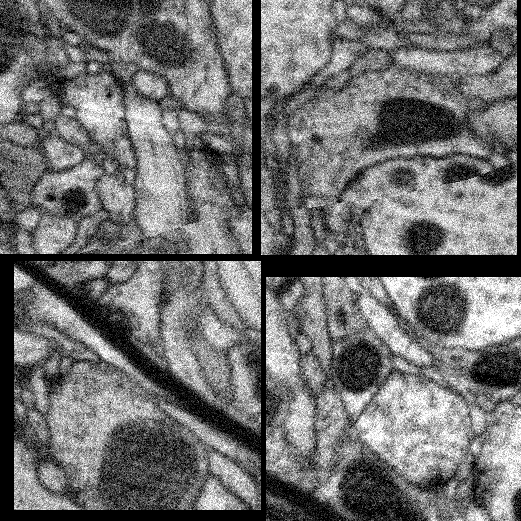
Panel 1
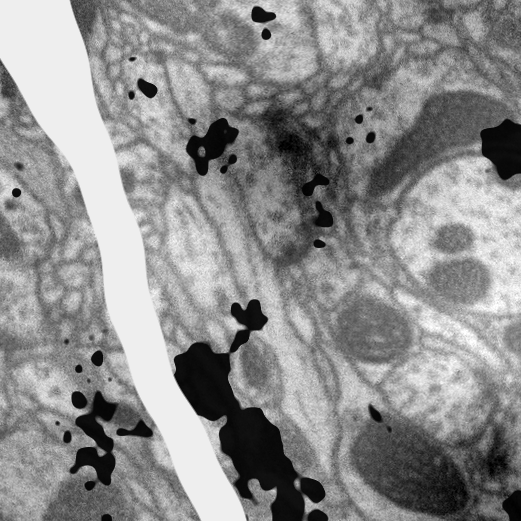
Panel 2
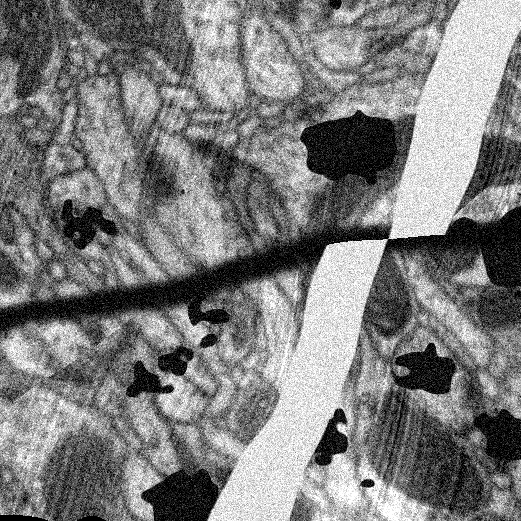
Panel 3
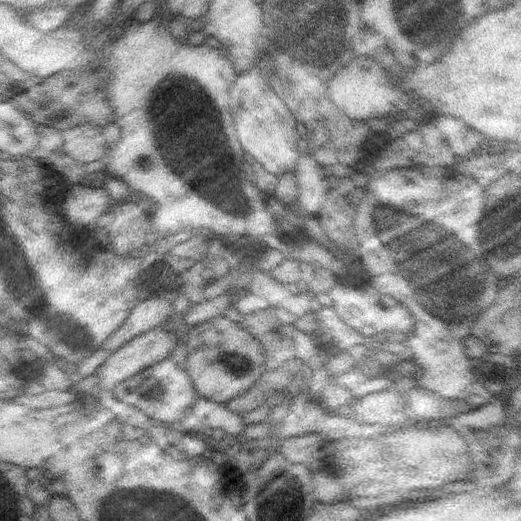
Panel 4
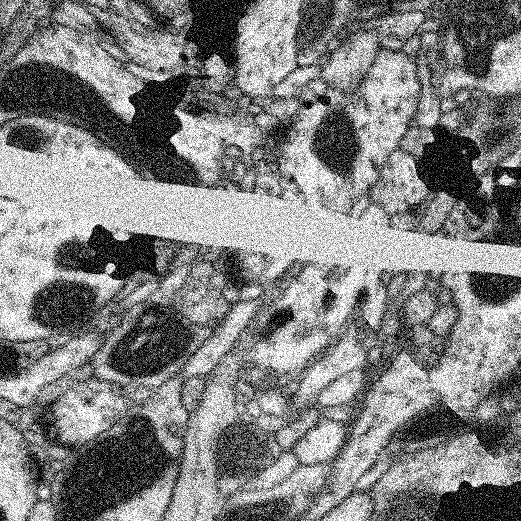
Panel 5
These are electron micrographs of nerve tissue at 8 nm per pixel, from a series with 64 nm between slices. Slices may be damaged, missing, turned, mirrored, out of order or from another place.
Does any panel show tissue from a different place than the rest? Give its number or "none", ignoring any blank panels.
4

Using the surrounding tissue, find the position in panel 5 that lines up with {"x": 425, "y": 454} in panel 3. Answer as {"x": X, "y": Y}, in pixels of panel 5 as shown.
{"x": 112, "y": 467}

